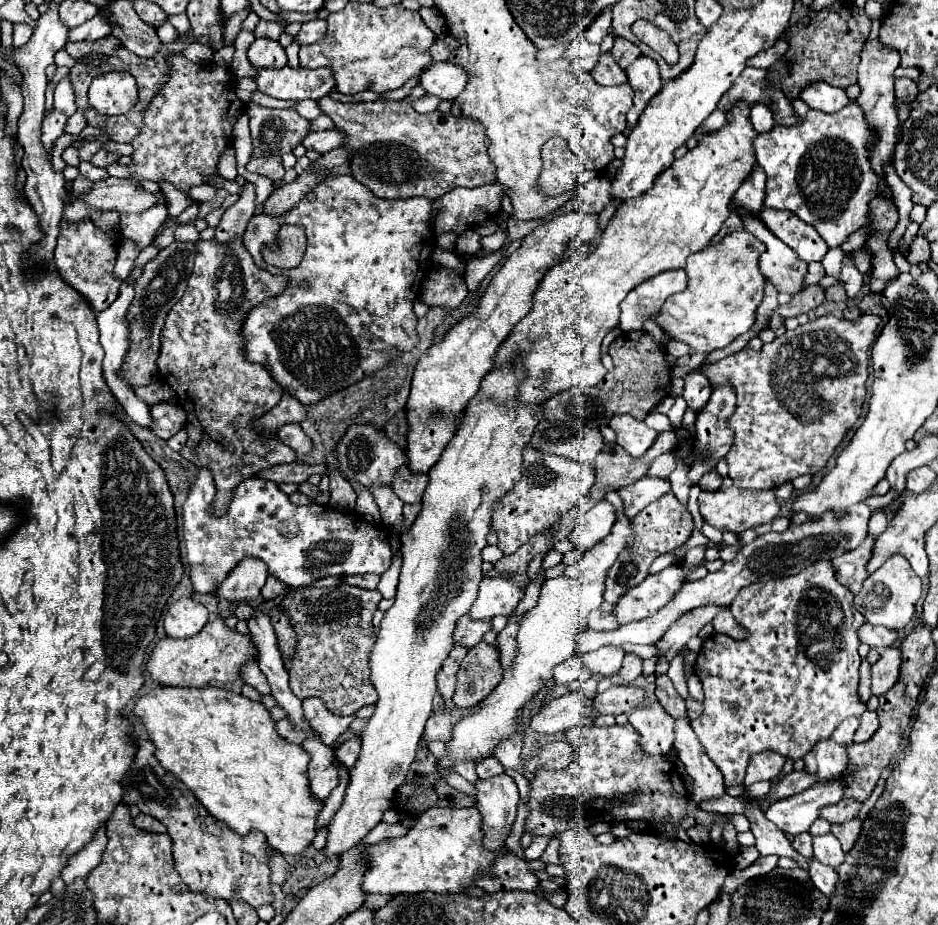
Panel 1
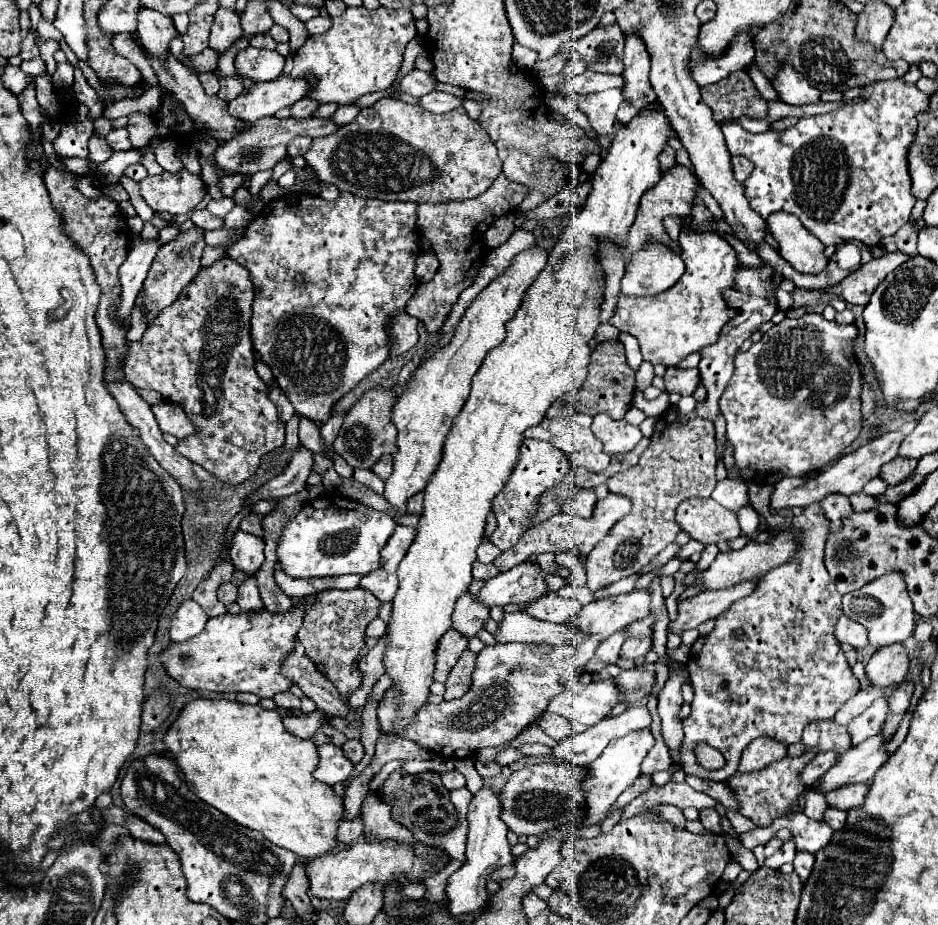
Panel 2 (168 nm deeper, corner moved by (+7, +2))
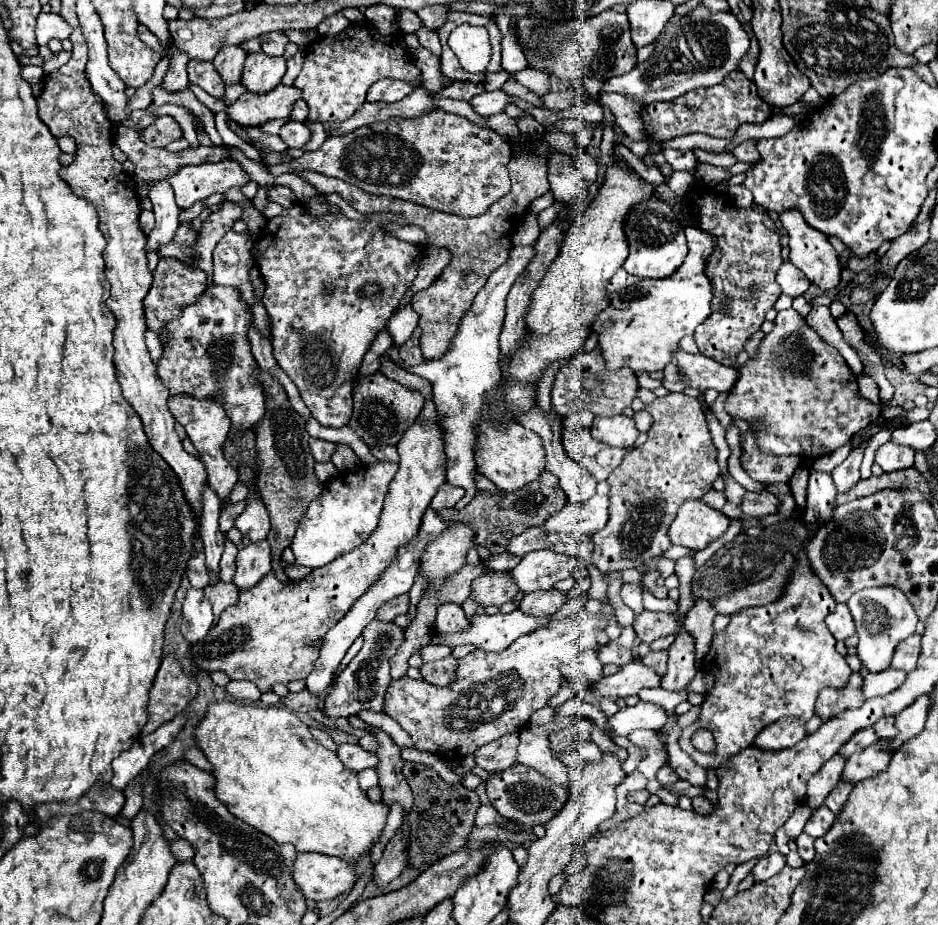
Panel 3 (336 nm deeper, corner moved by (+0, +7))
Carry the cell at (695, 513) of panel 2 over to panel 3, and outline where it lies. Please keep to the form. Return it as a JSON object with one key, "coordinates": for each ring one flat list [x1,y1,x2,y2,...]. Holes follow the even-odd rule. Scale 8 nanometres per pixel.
{"coordinates":[[689,500,681,504,677,518,669,528,669,540,675,546,685,546,697,552,709,542,721,538,729,522,731,520,727,516,709,508,701,500]]}

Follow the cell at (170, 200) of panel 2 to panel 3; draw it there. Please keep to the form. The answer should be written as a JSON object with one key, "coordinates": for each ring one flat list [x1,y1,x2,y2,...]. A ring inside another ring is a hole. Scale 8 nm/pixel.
{"coordinates":[[221,160,215,164,199,164,179,168,175,176,167,178,175,190,175,200,181,210,191,208,195,202,209,198,215,192,241,188,251,178,235,160]]}

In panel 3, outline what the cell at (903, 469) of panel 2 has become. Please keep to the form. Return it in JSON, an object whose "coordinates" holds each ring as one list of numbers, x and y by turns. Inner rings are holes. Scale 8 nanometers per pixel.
{"coordinates":[[887,442,887,444,879,446,879,450,875,452,875,462,883,468,883,472,911,468,913,466,913,448]]}

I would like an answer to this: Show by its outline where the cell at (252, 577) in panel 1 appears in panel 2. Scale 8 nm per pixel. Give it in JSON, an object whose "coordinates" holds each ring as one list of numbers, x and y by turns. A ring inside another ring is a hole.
{"coordinates":[[236,531,236,537,230,549,230,559,238,571,242,571,244,575,254,575,264,561,262,549,264,549,262,539,250,537,244,531]]}

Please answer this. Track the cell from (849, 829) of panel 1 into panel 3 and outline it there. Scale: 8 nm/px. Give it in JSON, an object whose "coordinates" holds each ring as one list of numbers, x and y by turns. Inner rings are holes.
{"coordinates":[[839,782,839,784,829,792,825,804,829,806,831,812,839,814,839,810,843,808,843,802,847,802,847,796,849,796,851,788,853,788,853,784,849,784,849,782]]}

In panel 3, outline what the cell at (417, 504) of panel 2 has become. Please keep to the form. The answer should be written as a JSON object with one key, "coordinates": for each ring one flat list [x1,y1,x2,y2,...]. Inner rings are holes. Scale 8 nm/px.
{"coordinates":[[445,482,445,484,439,488,439,492,435,494,431,506,433,506,435,510,453,508,463,496,465,496,465,490,463,490,463,488,457,488,457,486,451,486,451,484]]}

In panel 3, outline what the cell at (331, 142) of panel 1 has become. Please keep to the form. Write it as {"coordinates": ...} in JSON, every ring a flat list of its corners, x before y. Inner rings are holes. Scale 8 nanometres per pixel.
{"coordinates":[[289,120,289,122,281,128,279,138,281,138,289,148,301,148,303,144,309,142,311,132,309,132,309,128,307,128,303,122]]}

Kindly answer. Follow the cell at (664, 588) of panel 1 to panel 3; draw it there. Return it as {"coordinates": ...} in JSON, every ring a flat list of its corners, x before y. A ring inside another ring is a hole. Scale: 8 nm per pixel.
{"coordinates":[[577,614,521,636,499,654,473,650,459,660,457,678,449,686,433,686,425,680,403,676,389,684,383,712,399,722,417,750,427,750,453,762,461,760,507,732,519,732,529,722,531,712,547,706,549,698,561,688,559,666,571,662,581,650,599,648,595,630,605,626,607,618,603,614]]}

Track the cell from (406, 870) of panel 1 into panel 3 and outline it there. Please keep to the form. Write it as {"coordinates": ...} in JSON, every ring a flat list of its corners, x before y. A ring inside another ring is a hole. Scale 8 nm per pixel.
{"coordinates":[[297,854,293,880,299,892,313,902,331,900,355,884,355,866,323,854]]}

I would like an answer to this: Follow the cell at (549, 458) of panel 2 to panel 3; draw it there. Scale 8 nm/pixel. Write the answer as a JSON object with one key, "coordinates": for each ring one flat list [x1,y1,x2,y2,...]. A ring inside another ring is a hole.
{"coordinates":[[487,422,479,426,479,438,475,444,475,462,477,472,487,476,497,488,505,492,513,492,527,482,537,480,537,476,545,470,543,444,539,436,517,422]]}

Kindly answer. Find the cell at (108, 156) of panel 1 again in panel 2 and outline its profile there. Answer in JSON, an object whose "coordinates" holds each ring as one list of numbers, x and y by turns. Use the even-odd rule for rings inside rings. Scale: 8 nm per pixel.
{"coordinates":[[124,127,122,129,112,129,108,133,106,141,108,141,108,145,110,145,112,151,128,151,128,149,132,149,132,145,128,141,128,131]]}

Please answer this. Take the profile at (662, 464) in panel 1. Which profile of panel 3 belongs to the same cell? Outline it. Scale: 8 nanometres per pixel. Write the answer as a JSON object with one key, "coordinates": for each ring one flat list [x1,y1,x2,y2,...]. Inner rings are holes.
{"coordinates":[[669,394,663,398,655,398,651,404,645,406,645,410,653,416,653,426,647,434,647,440,643,446,627,452,615,468,615,472,607,478,607,484,611,486,609,492,609,522,607,526,593,536,595,550,591,556,591,562,603,572,611,570,625,570,625,568,639,568,647,560,659,556,663,550,671,546,667,540,667,530,671,522,675,520,677,508,685,500,701,498,705,492,711,490,713,482,719,478,719,466,717,466,717,450,711,442,711,434,705,422,705,414,701,410,701,404,687,396,687,394]]}

